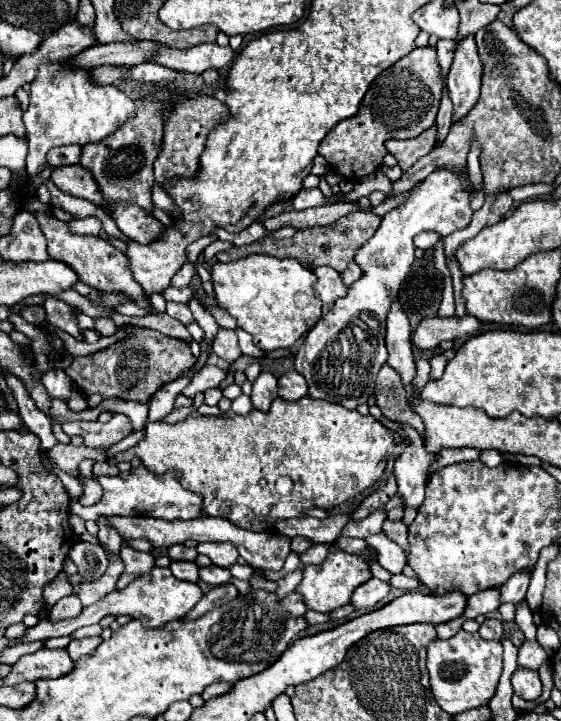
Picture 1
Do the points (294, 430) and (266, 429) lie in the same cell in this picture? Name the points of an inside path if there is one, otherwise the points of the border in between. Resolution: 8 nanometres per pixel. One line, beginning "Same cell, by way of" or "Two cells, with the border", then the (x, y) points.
Same cell, by way of (280, 428)

